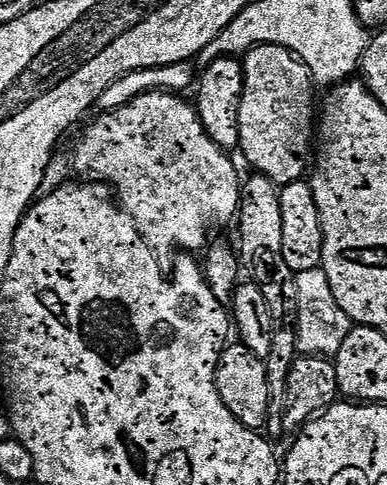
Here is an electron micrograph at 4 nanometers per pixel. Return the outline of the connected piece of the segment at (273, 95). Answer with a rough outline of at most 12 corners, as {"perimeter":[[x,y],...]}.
{"perimeter":[[298,56],[242,61],[240,153],[276,187],[306,175],[317,88]]}

